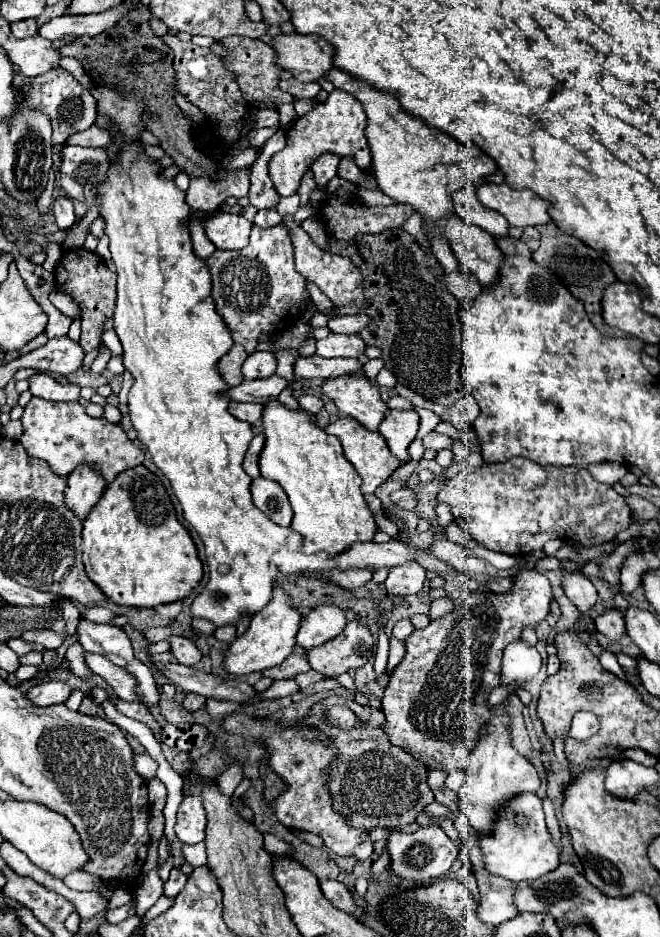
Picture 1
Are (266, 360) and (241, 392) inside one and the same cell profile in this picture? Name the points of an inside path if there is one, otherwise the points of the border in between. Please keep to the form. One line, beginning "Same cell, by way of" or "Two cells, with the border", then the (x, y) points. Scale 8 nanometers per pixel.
Two cells, with the border (244, 379), (256, 380), (259, 378), (269, 378), (269, 376), (275, 374)

